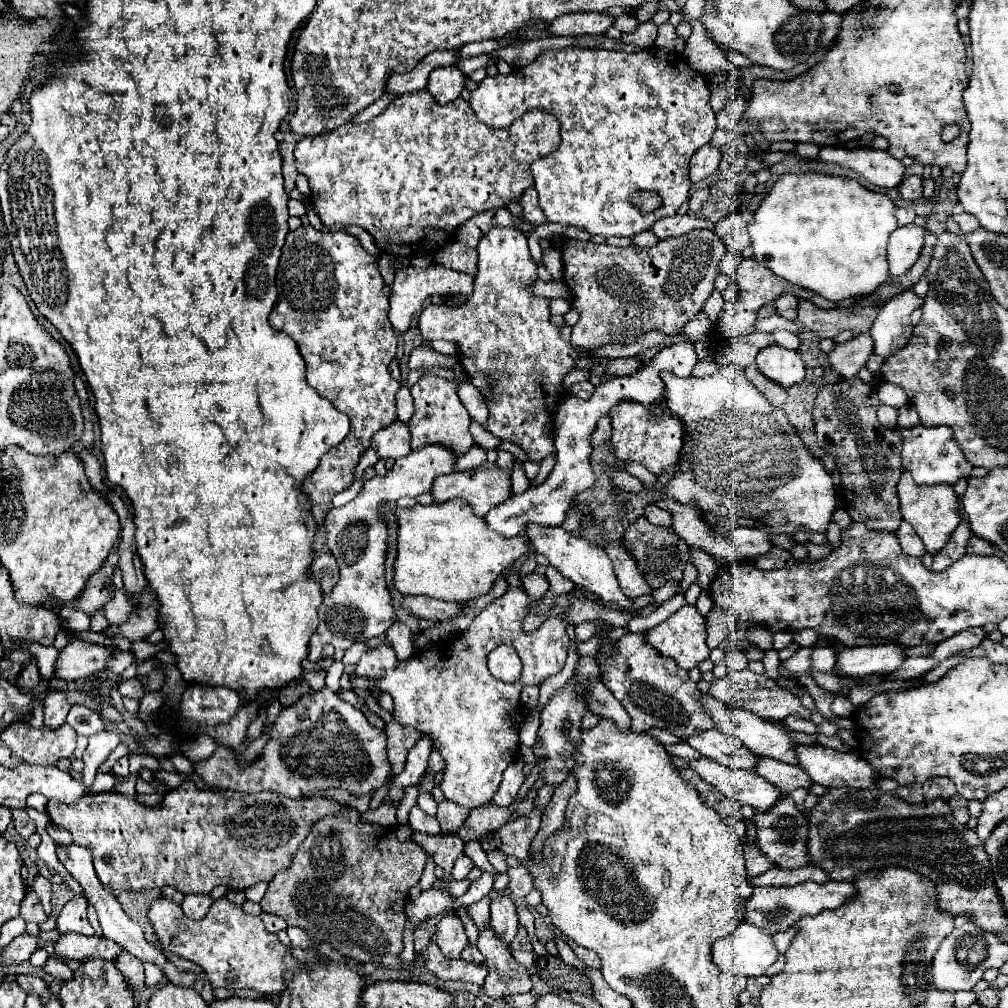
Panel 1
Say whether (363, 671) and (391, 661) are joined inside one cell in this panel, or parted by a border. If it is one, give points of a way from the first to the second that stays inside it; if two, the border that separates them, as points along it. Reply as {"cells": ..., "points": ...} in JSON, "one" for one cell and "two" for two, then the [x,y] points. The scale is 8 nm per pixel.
{"cells":"one","points":[[365,662]]}

